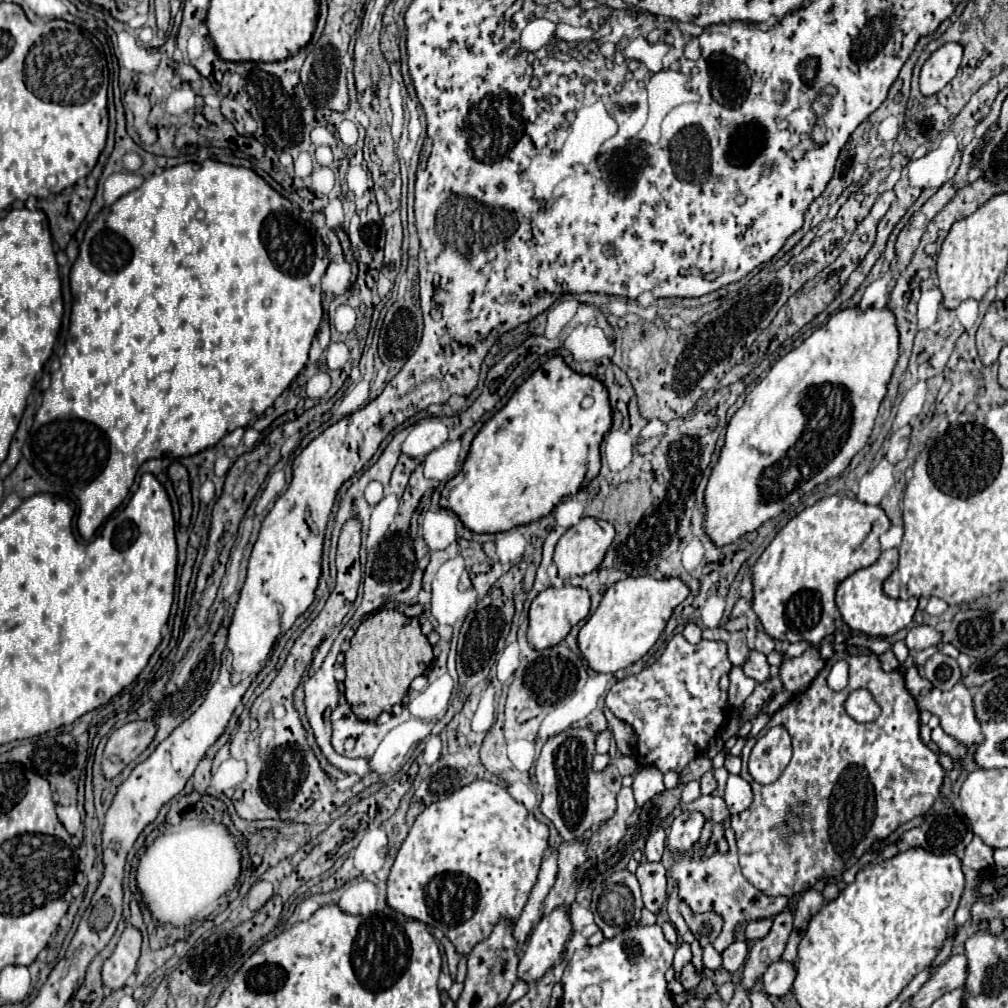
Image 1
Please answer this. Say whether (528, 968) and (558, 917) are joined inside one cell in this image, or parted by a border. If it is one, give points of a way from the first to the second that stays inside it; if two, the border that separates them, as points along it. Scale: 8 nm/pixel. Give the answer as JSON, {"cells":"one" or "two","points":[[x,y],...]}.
{"cells":"one","points":[[527,964],[551,953],[558,940]]}

